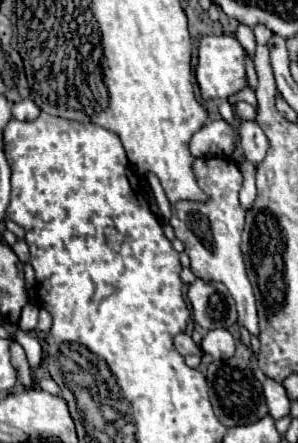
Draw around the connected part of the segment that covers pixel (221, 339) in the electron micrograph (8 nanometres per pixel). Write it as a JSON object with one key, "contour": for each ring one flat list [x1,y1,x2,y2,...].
{"contour":[[224,328,208,330,206,336,202,338,202,350,206,354,210,354,212,358,228,358,228,356,232,356,232,352,236,350,234,344,236,344,234,336]]}

